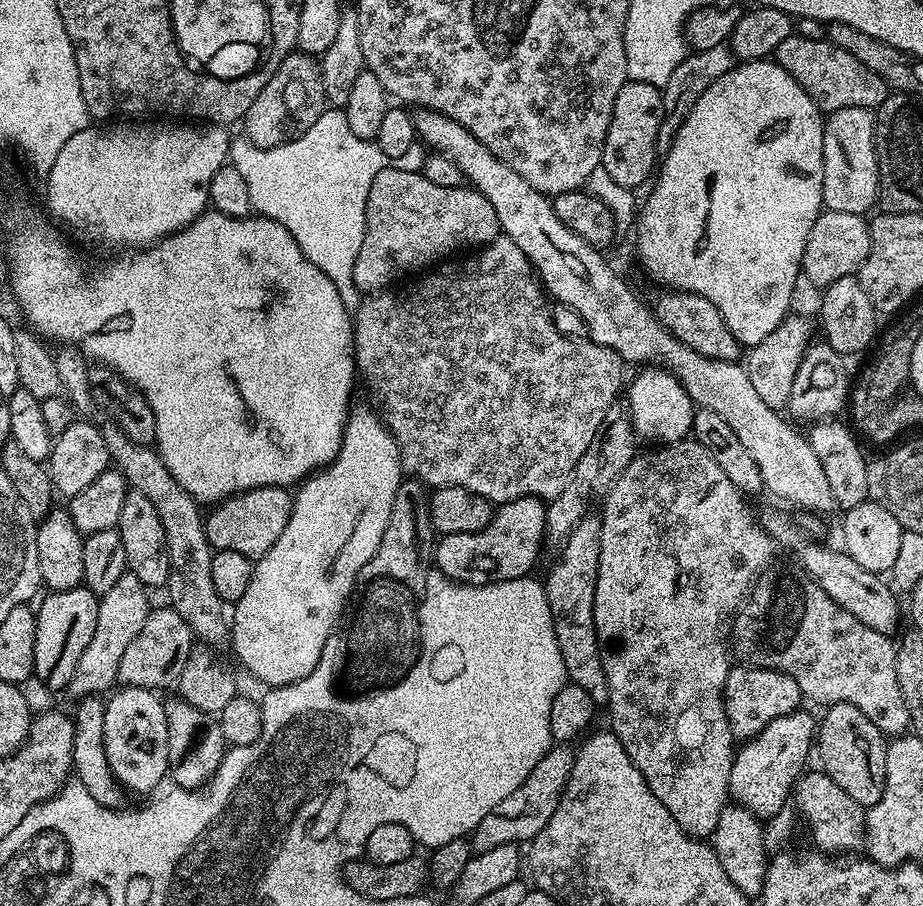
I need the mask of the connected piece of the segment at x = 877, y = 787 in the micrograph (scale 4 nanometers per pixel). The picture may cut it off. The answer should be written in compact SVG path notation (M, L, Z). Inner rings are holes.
M834 704L827 709L828 712L818 724L818 756L820 752L819 767L854 802L870 806L882 798L884 787L886 786L886 750L888 740L862 710L853 704Z

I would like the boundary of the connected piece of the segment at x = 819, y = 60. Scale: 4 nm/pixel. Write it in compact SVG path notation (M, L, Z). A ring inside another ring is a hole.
M793 34L778 42L774 59L786 74L790 74L790 78L794 78L794 82L798 82L798 86L802 86L802 90L806 90L806 94L810 94L816 107L824 114L843 108L875 110L890 94L888 83L878 78L874 70L862 66L858 58L846 54L842 46L834 46L828 40L815 41Z

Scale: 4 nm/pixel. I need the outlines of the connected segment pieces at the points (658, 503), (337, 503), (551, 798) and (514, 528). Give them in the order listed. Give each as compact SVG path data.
M685 438L678 441L677 444L666 444L657 447L652 452L641 451L632 459L630 466L626 466L626 470L622 470L620 477L612 483L612 487L608 489L604 500L604 513L598 516L600 521L600 565L596 571L596 589L594 590L594 602L592 603L592 613L594 614L594 626L596 627L596 640L600 643L600 661L604 664L604 673L606 674L606 682L608 683L608 703L606 711L612 715L611 731L616 733L617 738L622 742L622 746L626 746L626 754L630 754L630 762L634 762L634 766L638 766L638 770L642 774L642 778L646 778L646 786L650 786L650 790L654 790L654 798L658 798L658 802L662 802L662 806L666 806L666 810L670 810L670 814L674 814L674 822L678 822L678 826L682 826L682 830L690 836L697 838L711 837L712 832L718 826L718 818L722 814L722 810L726 807L726 801L729 799L728 783L730 782L730 766L734 755L734 737L730 730L730 722L726 718L726 710L724 709L724 687L729 674L732 673L734 667L734 656L730 651L730 623L728 619L732 616L732 611L739 606L744 600L744 595L752 588L752 583L760 576L760 571L767 566L772 560L772 551L774 545L772 539L766 534L766 530L760 524L757 513L752 512L749 501L746 499L743 492L738 491L734 486L734 482L730 482L730 478L726 478L726 473L722 470L722 466L718 466L718 462L714 462L714 458L710 454L710 450L706 450L706 446L702 446L699 440L695 438Z
M353 407L348 413L348 425L344 427L338 454L295 489L286 530L282 530L278 542L255 561L250 587L232 609L230 648L236 651L241 666L254 679L268 684L264 686L283 688L285 684L306 678L306 674L318 666L322 646L326 646L326 638L333 635L335 628L332 627L343 614L352 587L360 580L362 566L374 558L374 550L378 550L378 542L382 542L382 534L386 534L386 522L390 522L390 510L401 479L400 451L379 411L375 407Z
M553 746L548 753L534 766L534 770L528 776L528 784L534 791L544 791L544 801L540 804L540 812L520 812L517 816L503 816L503 811L497 810L492 815L482 818L478 826L470 833L473 853L494 850L494 846L506 846L514 844L517 846L527 845L546 826L548 817L554 814L558 802L564 793L566 782L570 778L572 769L573 749L568 746Z
M527 496L511 500L499 505L493 511L492 520L486 527L477 532L467 532L466 534L450 534L440 536L436 552L434 548L434 564L443 576L448 576L451 580L457 580L460 584L493 584L499 580L513 580L519 576L527 576L533 570L536 559L540 556L540 548L545 547L544 531L546 530L546 516L548 510L545 501L536 496Z

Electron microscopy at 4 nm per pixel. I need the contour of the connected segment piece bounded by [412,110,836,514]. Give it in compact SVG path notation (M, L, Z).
M431 110L417 111L412 121L417 137L431 151L450 158L450 162L462 170L465 181L494 206L501 233L509 236L514 246L526 254L545 293L555 303L557 300L580 315L581 322L588 327L587 335L595 344L614 350L629 365L659 366L671 372L680 379L680 385L687 390L696 408L709 408L714 414L722 414L730 430L738 434L742 446L746 446L754 462L758 462L762 482L769 493L772 491L774 495L806 508L802 510L816 514L836 508L834 494L830 494L830 482L826 482L826 470L822 470L822 462L818 462L818 454L814 454L807 435L803 431L800 433L795 423L787 424L777 409L762 402L743 363L699 356L690 350L690 346L671 336L657 320L655 311L649 305L647 308L632 293L631 286L604 261L605 253L578 238L578 234L554 214L551 199L534 190L518 170L502 162L502 158L474 138L466 126Z

